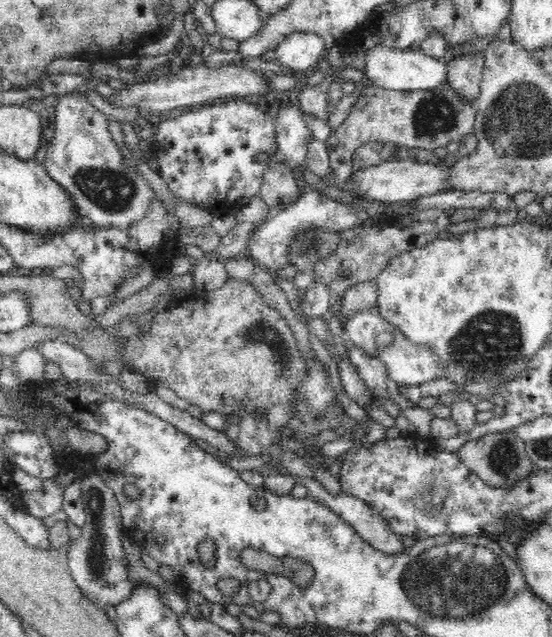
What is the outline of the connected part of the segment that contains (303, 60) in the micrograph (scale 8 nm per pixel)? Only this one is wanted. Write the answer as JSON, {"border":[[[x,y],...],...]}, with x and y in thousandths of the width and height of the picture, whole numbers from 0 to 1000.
{"border":[[[533,50],[504,71],[496,93],[536,115],[551,115],[576,100],[589,80],[589,64],[580,55],[562,50]]]}

